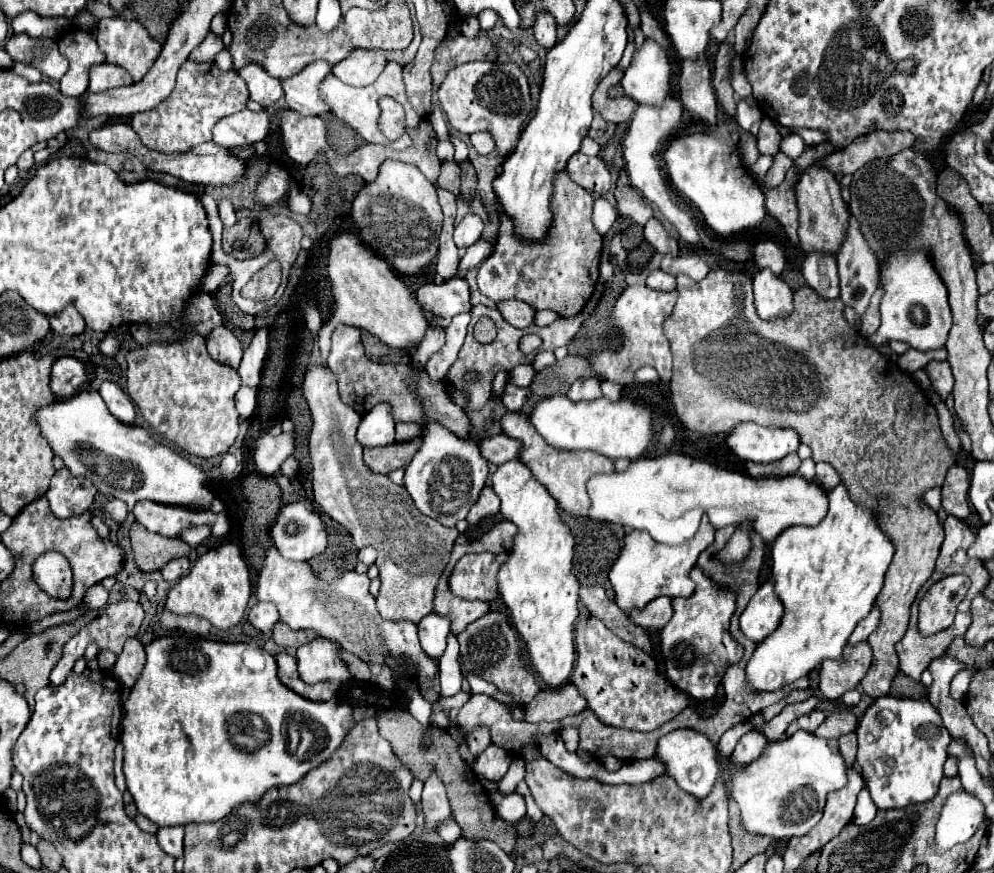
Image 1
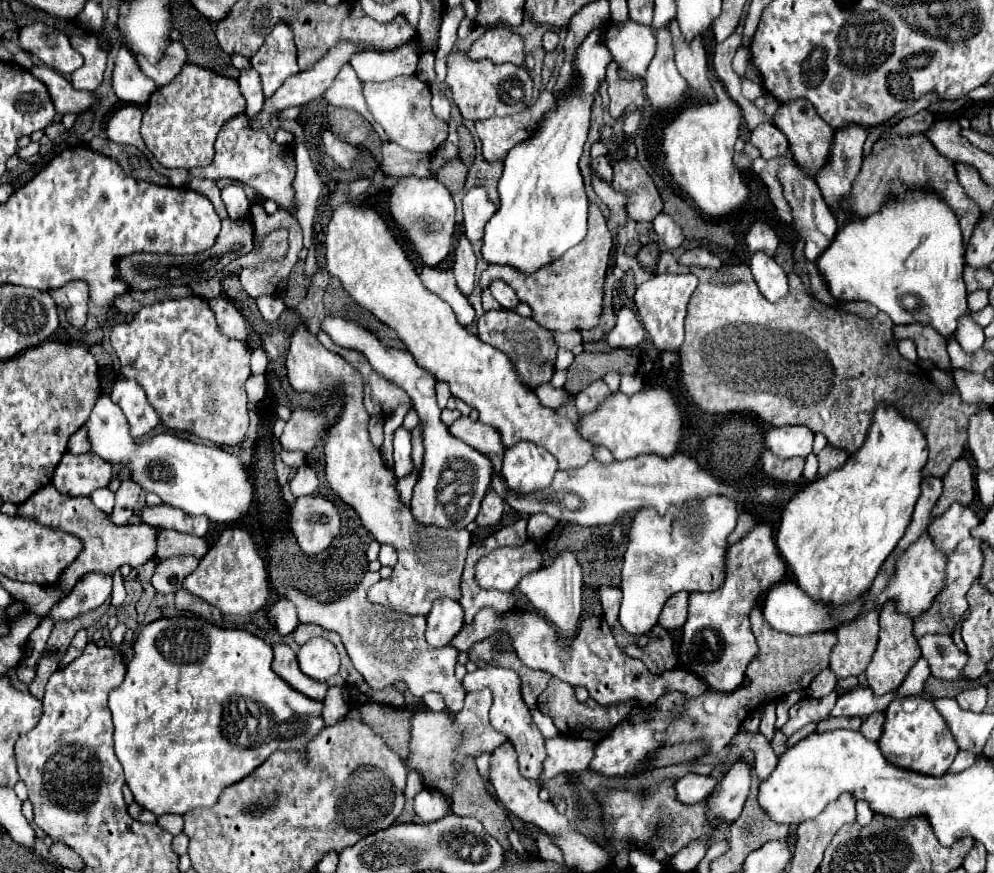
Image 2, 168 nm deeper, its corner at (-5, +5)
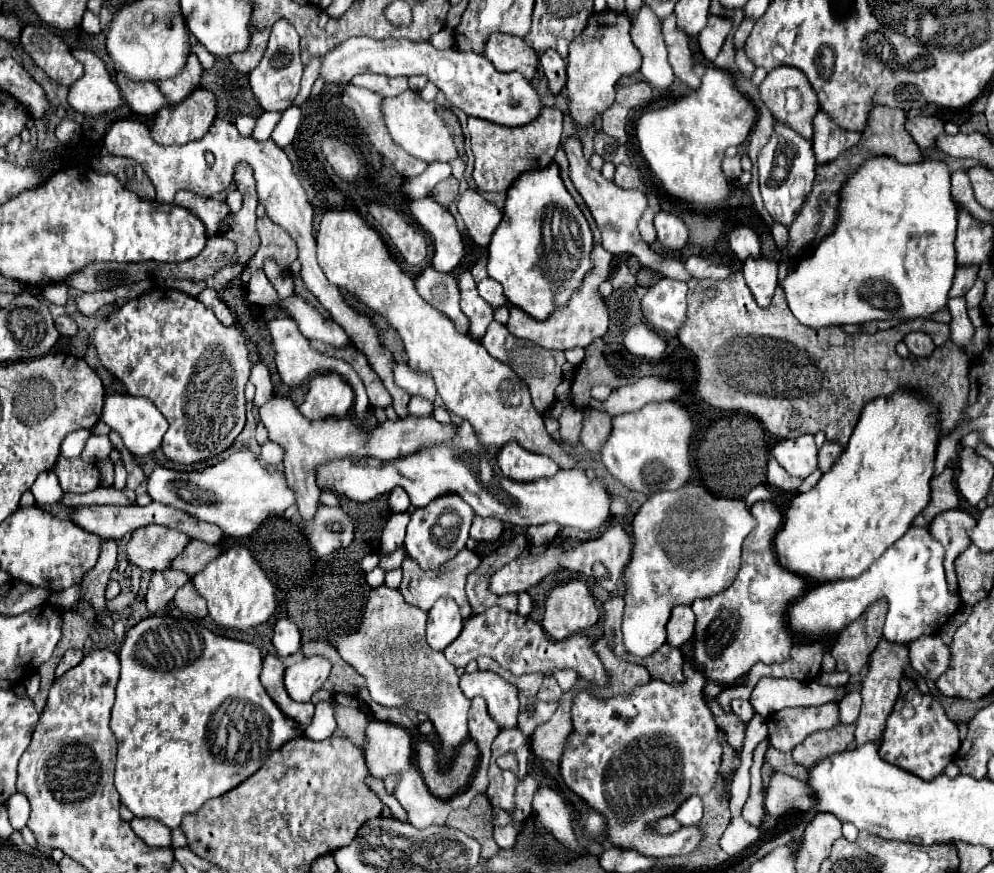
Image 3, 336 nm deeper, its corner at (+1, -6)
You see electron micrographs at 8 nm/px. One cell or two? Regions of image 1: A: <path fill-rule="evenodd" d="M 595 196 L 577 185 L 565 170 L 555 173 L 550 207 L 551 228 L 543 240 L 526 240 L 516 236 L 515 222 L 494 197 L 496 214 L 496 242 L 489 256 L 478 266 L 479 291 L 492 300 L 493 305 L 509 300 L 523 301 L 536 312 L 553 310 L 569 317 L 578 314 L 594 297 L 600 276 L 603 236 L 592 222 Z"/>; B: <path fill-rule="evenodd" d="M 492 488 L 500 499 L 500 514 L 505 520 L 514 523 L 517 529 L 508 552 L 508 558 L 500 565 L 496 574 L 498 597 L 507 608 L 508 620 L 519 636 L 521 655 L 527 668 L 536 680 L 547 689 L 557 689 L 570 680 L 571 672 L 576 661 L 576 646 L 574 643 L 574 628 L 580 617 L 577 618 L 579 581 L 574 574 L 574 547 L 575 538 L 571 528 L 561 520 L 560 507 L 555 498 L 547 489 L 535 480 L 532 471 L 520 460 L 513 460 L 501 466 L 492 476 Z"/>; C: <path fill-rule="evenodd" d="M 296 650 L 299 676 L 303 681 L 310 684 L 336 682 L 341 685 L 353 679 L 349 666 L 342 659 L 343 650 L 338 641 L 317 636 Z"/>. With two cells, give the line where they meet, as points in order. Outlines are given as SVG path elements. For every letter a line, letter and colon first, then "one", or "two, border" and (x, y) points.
A: one
B: one
C: one

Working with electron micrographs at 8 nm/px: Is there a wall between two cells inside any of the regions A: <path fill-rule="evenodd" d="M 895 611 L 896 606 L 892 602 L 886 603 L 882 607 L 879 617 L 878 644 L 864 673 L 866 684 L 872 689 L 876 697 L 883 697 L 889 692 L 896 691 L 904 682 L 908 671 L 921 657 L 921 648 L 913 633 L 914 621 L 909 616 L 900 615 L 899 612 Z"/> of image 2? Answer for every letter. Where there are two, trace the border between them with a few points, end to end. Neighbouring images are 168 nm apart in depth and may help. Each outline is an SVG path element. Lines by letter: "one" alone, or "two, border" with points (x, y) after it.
A: one

